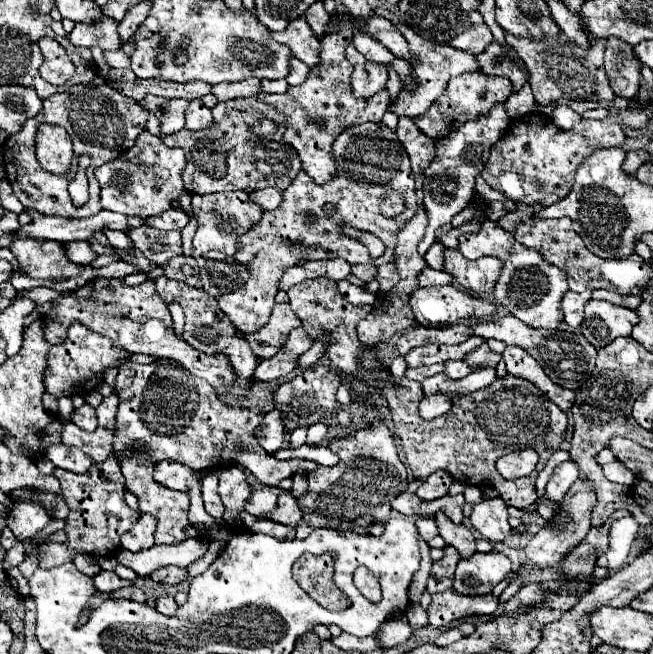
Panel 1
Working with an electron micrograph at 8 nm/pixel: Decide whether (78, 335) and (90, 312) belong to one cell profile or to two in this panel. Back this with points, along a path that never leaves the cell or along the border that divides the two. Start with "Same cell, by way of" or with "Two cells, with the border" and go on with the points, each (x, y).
Two cells, with the border (53, 345), (62, 343), (68, 335), (69, 327), (75, 321), (78, 321), (90, 330), (109, 338), (114, 344), (130, 353)

